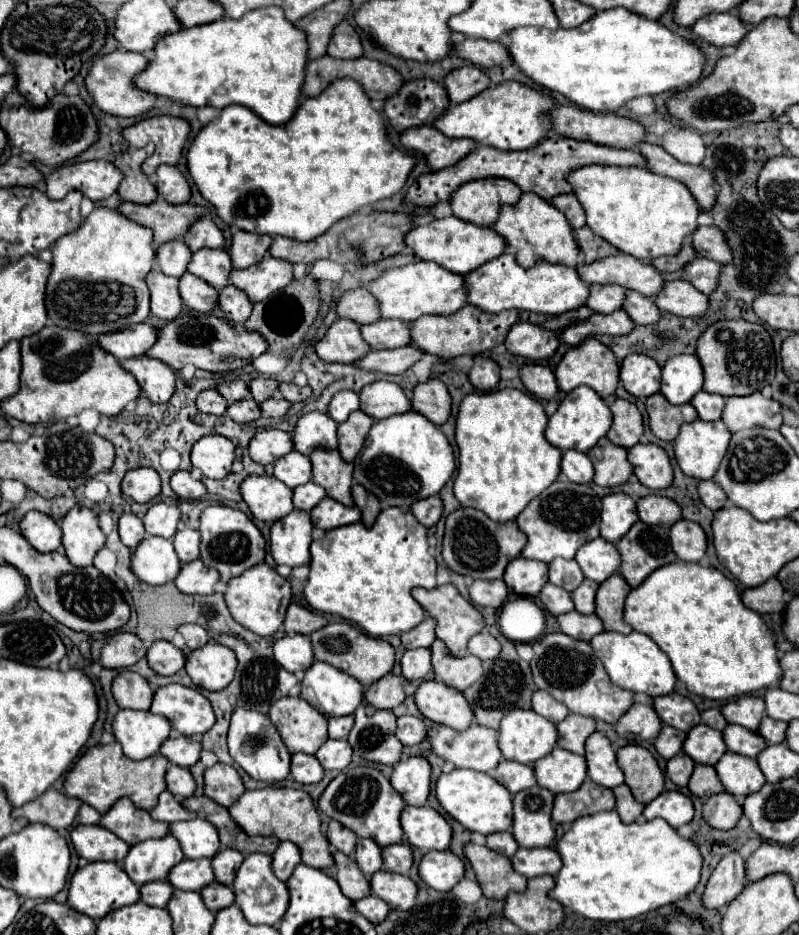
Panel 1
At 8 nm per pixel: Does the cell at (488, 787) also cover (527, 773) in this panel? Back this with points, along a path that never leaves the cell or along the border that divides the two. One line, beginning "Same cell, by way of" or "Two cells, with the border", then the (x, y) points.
Two cells, with the border (490, 773), (491, 777), (494, 777), (494, 780), (499, 782), (504, 788), (507, 788), (512, 796)

